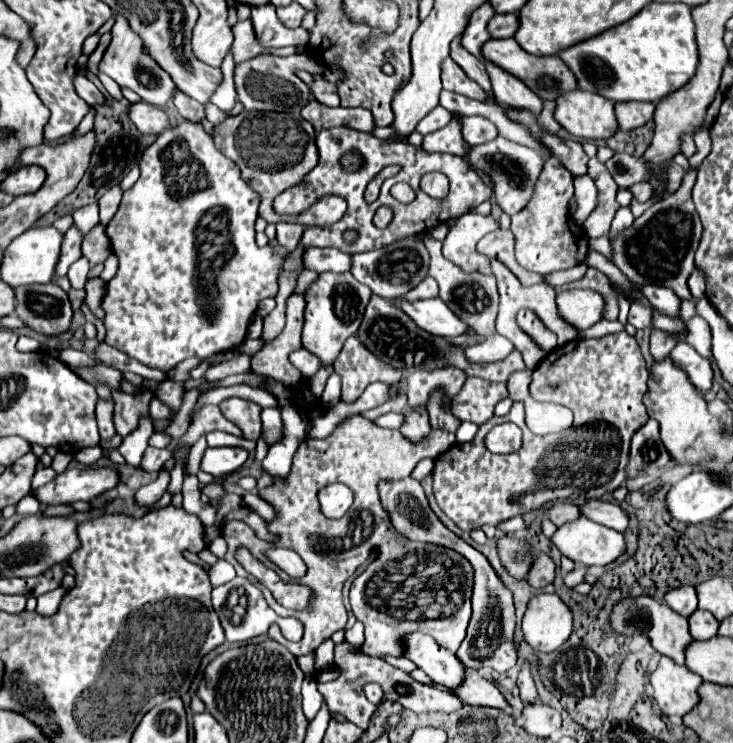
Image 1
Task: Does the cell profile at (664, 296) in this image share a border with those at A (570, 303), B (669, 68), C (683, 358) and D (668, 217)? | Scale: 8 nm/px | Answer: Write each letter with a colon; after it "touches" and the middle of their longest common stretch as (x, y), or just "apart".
A: apart
B: apart
C: apart
D: touches (665, 287)

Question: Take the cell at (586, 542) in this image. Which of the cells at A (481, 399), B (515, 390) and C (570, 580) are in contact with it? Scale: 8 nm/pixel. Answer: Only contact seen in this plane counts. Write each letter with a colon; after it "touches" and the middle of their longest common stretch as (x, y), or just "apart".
A: apart
B: apart
C: touches (583, 565)

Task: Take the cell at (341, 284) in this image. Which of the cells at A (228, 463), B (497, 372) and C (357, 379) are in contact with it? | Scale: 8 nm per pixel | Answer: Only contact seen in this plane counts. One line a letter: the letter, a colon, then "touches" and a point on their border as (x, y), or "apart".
A: apart
B: touches (363, 314)
C: touches (342, 347)

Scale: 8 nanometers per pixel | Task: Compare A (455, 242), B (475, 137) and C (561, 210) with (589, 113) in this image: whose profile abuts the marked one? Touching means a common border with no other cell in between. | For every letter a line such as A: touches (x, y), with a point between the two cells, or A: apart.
A: apart
B: apart
C: apart

